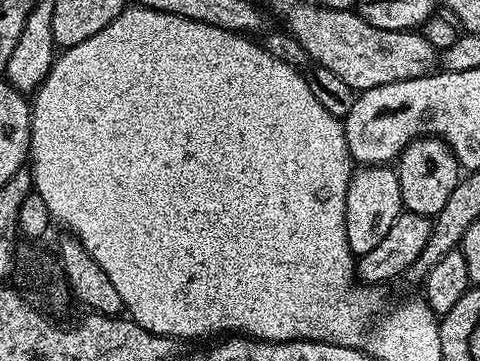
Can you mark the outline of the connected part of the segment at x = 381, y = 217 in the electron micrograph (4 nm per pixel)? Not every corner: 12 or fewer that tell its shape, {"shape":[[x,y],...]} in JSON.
{"shape":[[361,165],[346,192],[346,240],[370,252],[404,210],[399,173]]}

